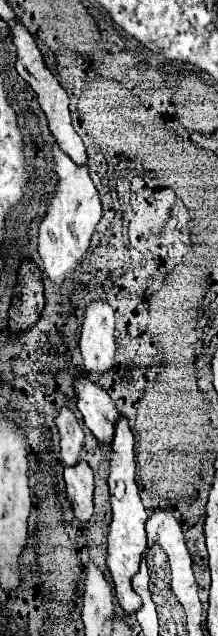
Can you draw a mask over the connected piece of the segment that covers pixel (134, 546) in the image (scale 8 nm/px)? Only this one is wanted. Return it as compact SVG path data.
M121 415L117 423L117 433L113 441L113 457L111 457L111 475L109 475L109 491L111 491L111 509L113 519L109 523L107 535L107 567L111 571L111 579L115 585L117 601L123 607L127 617L133 617L141 609L141 597L131 587L131 577L139 571L141 553L147 549L145 539L145 523L147 511L139 499L137 483L135 483L135 455L133 455L133 433L127 425L127 419Z

